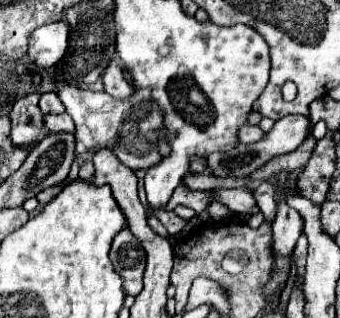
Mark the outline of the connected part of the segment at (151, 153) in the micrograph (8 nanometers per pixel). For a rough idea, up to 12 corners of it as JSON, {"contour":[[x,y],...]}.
{"contour":[[60,81],[76,155],[108,147],[132,171],[162,161],[164,111]]}

